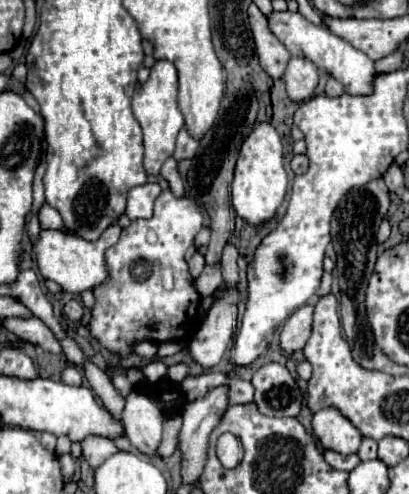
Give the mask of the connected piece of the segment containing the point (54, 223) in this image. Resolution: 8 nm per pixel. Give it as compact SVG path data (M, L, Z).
M44 205L40 209L40 227L42 229L64 229L66 231L66 225L62 223L62 217L56 209L52 209L50 205Z

